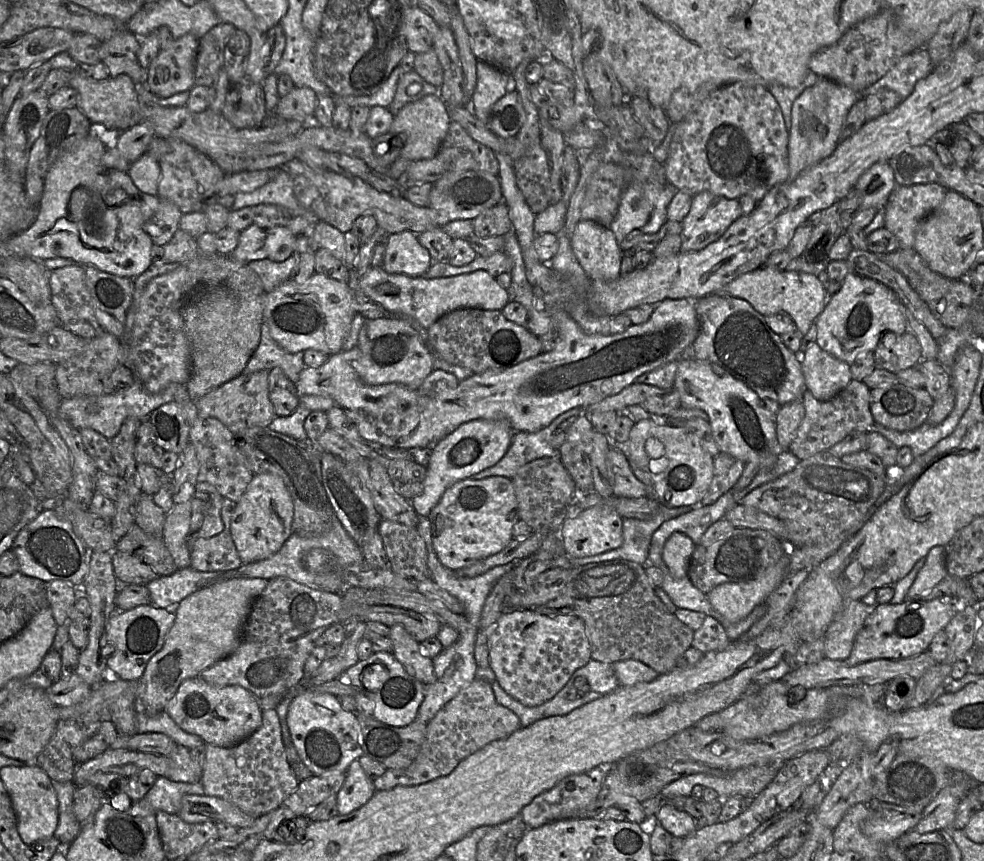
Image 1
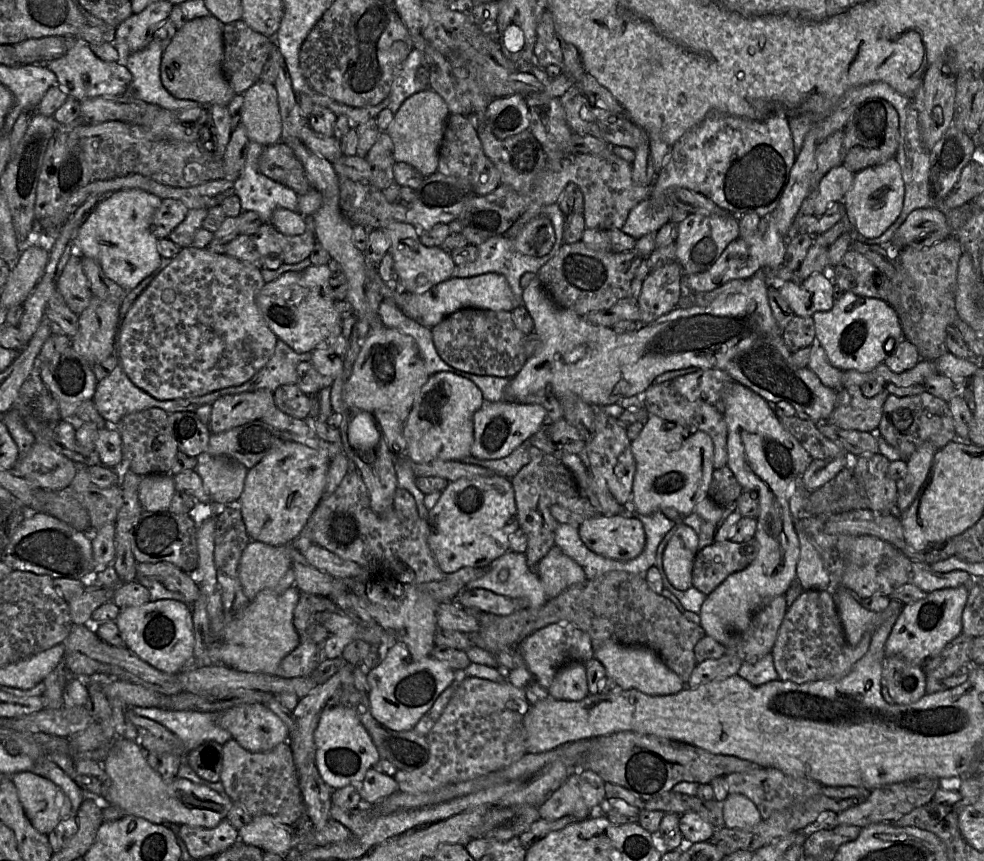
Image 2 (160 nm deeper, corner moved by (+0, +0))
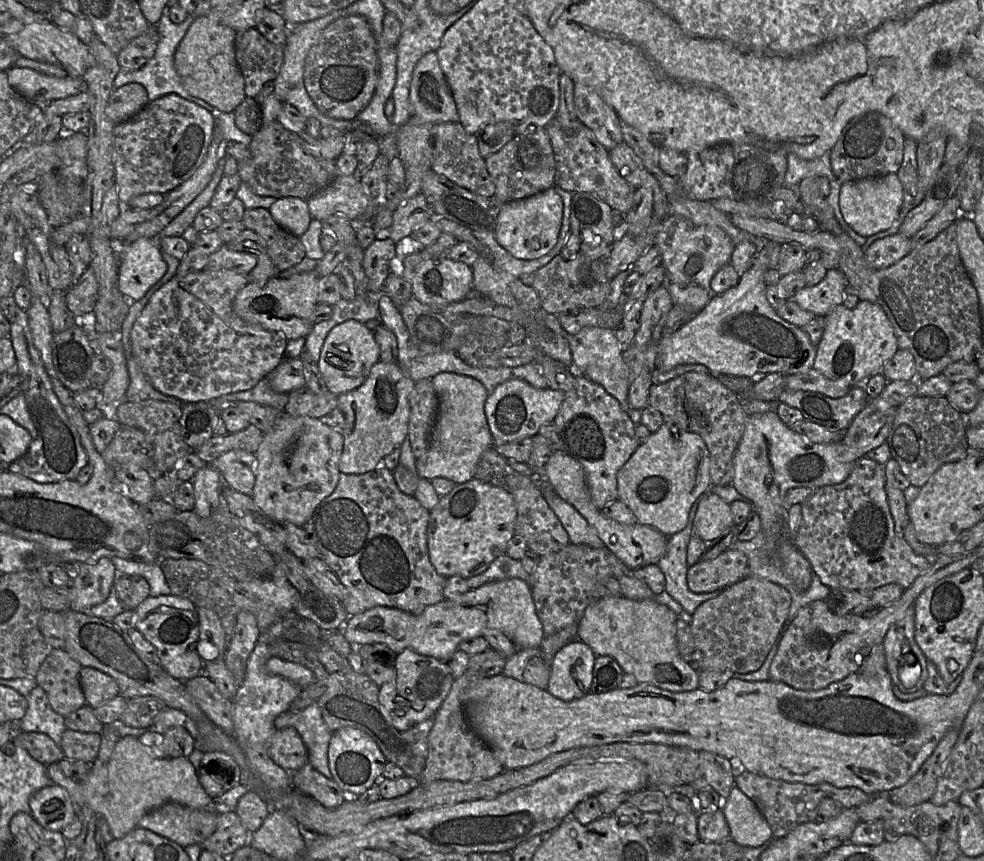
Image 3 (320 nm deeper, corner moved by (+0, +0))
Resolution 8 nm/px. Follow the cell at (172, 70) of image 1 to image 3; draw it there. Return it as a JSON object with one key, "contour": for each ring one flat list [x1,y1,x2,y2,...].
{"contour":[[206,15,195,18,174,55,174,67,183,88,192,96,204,100,223,113,234,112,246,98,244,77,235,57,236,31,209,19]]}

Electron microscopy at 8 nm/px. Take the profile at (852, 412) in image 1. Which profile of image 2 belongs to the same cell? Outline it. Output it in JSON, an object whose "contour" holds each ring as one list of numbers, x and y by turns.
{"contour":[[849,386,837,391,833,412,825,421,846,430,877,432,883,405,890,393,883,390,872,398,866,397,859,386]]}

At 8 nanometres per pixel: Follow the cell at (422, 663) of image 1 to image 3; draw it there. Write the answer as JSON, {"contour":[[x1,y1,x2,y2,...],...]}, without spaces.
{"contour":[[379,466,360,475,341,473,334,492,321,502,303,527,319,550,320,558,346,587,347,597,342,604,350,617,379,606,419,615,426,607,444,599,443,590,447,581,436,572,429,558,429,521,430,511,414,496,402,493,393,472]]}

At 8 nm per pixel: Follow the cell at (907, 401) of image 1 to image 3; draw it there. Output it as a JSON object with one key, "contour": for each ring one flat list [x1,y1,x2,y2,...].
{"contour":[[913,396,897,407,886,443,910,484,922,487,942,465,967,455,966,414,954,408,946,397]]}

